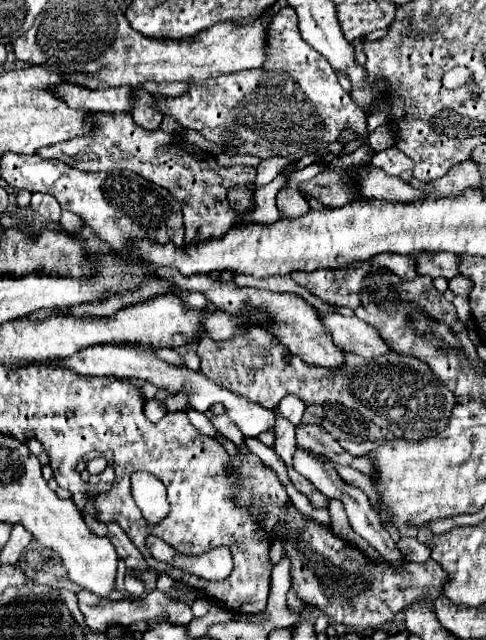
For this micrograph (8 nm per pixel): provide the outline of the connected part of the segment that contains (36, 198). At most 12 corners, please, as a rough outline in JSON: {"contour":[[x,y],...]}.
{"contour":[[33,193],[31,209],[57,223],[61,207],[45,193]]}

